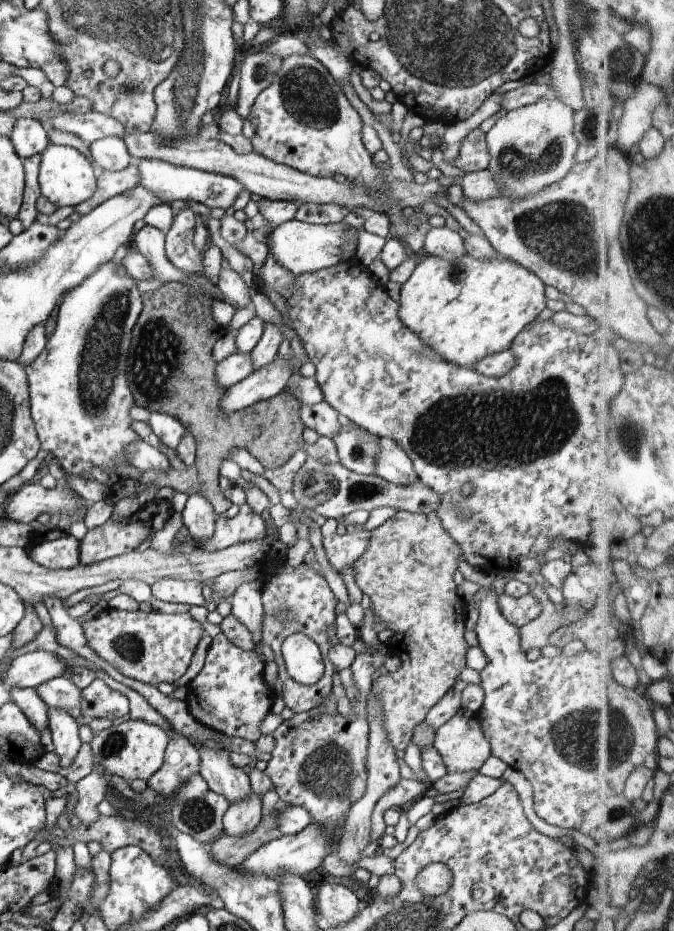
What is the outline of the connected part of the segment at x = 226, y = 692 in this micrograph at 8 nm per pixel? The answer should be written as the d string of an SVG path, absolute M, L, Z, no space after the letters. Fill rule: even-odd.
M220 631L211 642L204 666L188 684L189 694L185 701L190 714L193 714L197 721L218 733L230 736L230 738L239 736L255 743L261 735L260 724L270 713L272 702L277 697L275 689L264 680L265 663L264 657L258 649L254 651L241 649Z

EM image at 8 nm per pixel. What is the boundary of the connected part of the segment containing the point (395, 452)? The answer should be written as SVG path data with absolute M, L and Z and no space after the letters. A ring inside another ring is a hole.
M378 438L377 442L379 447L375 454L376 475L397 485L409 485L418 479L413 460L410 460L399 443L392 448L386 448L381 438Z

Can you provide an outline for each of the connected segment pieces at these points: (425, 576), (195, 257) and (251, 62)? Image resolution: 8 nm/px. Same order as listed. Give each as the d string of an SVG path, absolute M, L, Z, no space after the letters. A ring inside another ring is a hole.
M400 509L371 532L366 552L354 562L355 581L360 590L371 598L371 606L381 621L388 624L396 644L400 667L373 682L374 692L381 698L384 728L395 750L405 750L413 738L413 730L424 721L426 714L454 686L466 667L468 644L464 639L467 617L466 601L458 595L452 577L458 562L464 559L463 549L443 527L436 511L413 513Z
M187 205L178 211L173 216L173 222L170 230L165 235L165 251L168 260L180 270L189 272L190 274L197 274L198 276L205 276L202 260L204 252L199 252L194 246L193 234L196 226L196 216L192 209Z
M254 49L242 58L240 66L240 86L236 112L245 119L255 103L255 98L269 84L275 81L284 58L281 56Z

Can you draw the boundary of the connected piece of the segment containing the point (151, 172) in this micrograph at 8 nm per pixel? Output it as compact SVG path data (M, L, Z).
M139 159L136 166L140 171L140 182L144 188L147 188L153 195L158 195L163 202L172 205L179 200L185 202L200 202L208 208L227 209L233 205L234 200L245 188L239 180L216 173L207 173L198 169L189 169L188 167L175 167L166 161L158 159Z

